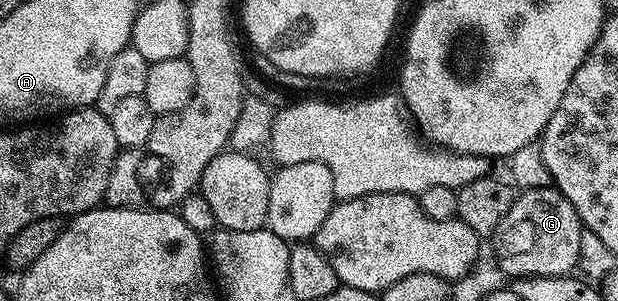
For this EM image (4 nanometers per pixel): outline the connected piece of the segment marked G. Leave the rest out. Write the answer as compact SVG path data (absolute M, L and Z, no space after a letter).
M526 189L513 200L510 211L506 211L506 219L498 223L492 234L490 244L496 252L497 267L508 279L563 277L580 264L579 244L583 230L578 213L559 189Z

